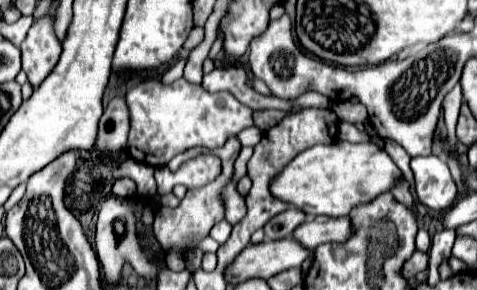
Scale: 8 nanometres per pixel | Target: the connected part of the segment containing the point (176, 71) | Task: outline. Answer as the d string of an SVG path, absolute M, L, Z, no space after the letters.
M182 58L182 60L178 60L164 76L162 76L162 82L164 84L172 84L174 80L178 80L180 76L182 76L182 68L184 68L184 62L186 62L186 58Z

